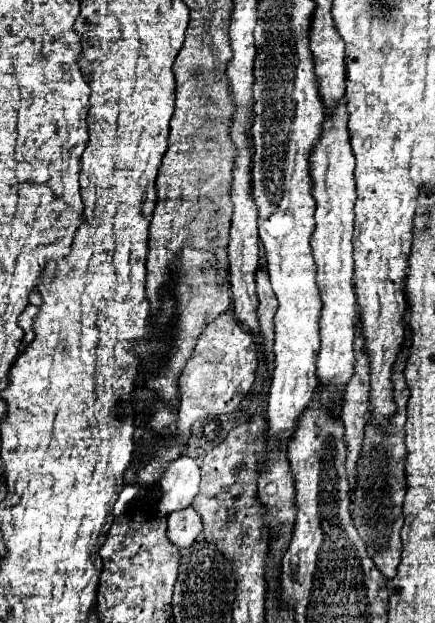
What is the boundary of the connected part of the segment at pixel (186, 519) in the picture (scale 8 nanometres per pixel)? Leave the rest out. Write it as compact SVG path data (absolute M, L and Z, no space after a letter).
M192 507L168 515L168 537L176 547L190 547L200 531L202 519Z

